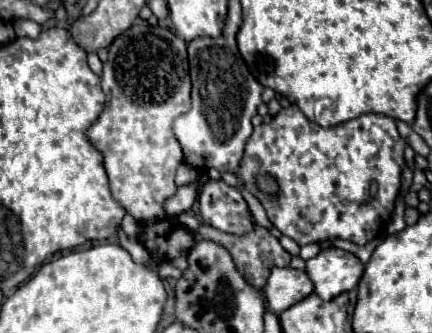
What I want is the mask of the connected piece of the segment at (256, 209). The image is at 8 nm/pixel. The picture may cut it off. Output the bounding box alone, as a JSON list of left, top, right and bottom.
[239,182,273,230]

